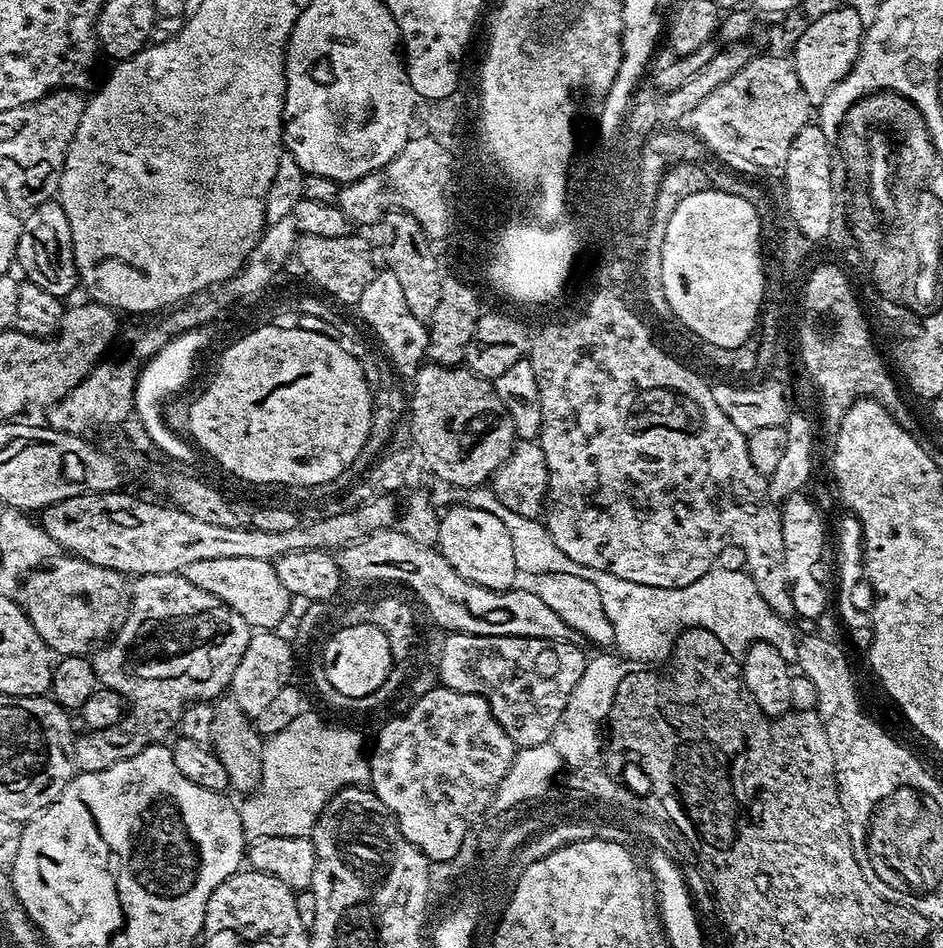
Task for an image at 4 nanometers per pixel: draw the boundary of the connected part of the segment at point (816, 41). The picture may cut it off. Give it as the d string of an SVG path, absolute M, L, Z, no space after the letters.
M842 6L811 21L797 35L794 45L796 53L791 53L790 59L796 67L798 82L802 82L802 90L806 90L809 105L819 106L826 94L830 94L832 87L852 69L860 53L860 41L864 39L865 27L865 21L860 21L854 9Z

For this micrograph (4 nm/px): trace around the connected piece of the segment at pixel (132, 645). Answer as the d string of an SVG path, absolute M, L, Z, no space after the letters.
M174 572L135 577L130 584L130 599L123 616L111 633L107 641L109 644L105 648L97 647L91 653L90 663L99 683L116 692L127 705L126 715L112 728L97 732L85 731L84 736L75 737L70 751L77 773L106 770L138 754L153 738L160 738L163 732L172 732L177 727L180 713L188 705L215 701L223 693L220 691L223 688L225 691L231 685L234 670L242 654L246 654L246 646L253 634L253 629L248 627L242 614L226 606L226 602L214 598L214 594L194 586L194 582L187 580L183 574Z

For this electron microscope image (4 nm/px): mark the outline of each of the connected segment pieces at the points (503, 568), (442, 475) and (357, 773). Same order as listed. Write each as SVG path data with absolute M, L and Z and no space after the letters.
M464 504L449 507L440 516L438 551L450 567L471 584L505 593L517 583L518 571L510 532L498 518L484 510L471 509Z
M425 362L420 365L415 376L411 377L410 384L413 384L412 396L410 392L410 412L412 408L412 440L416 443L414 445L415 451L424 459L424 464L433 472L435 479L442 483L450 483L455 487L478 487L483 485L490 477L495 474L496 469L506 457L512 453L512 447L516 444L518 439L516 431L514 430L514 422L510 418L510 414L506 410L506 406L502 406L502 398L498 398L496 393L495 383L491 380L483 380L482 377L476 376L469 368L463 366L457 366L454 368L447 368L441 364L434 364L431 362Z
M304 715L294 718L277 736L267 737L260 765L259 788L238 804L242 830L249 841L267 836L308 836L335 792L369 783L368 757L359 751L356 736L320 728L316 720Z

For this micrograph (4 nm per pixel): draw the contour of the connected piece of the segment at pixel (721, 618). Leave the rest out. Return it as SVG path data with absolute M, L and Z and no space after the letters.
M714 566L689 586L678 588L643 586L617 575L616 584L620 584L620 588L636 588L636 596L632 596L632 592L616 592L616 612L620 612L620 596L624 596L624 600L636 600L636 616L644 620L644 662L654 662L663 653L664 655L669 653L675 644L677 632L685 628L710 630L722 642L723 648L735 656L743 655L752 643L764 641L774 646L784 660L795 661L797 633L794 634L793 628L789 625L791 623L785 617L775 614L774 610L766 605L766 600L759 594L757 584L747 571L722 570Z

